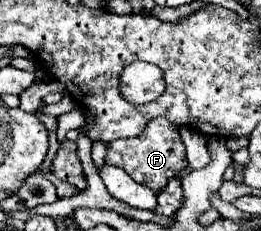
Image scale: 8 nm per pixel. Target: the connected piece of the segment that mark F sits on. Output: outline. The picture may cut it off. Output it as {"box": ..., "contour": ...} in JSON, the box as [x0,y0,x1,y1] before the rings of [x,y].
{"box":[105,119,187,191],"contour":[[[151,119],[151,123],[147,123],[147,127],[143,129],[143,135],[139,135],[137,139],[129,139],[129,141],[117,139],[117,141],[107,143],[105,163],[113,167],[121,167],[137,183],[153,191],[159,191],[167,185],[171,177],[177,177],[187,167],[185,147],[179,139],[179,127],[175,127],[175,123],[167,119]]]}

